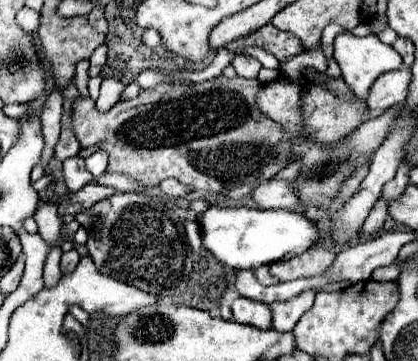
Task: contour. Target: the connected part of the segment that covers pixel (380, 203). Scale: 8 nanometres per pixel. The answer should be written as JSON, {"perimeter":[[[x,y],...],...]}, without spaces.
{"perimeter":[[[381,197],[377,200],[362,227],[363,233],[372,234],[382,229],[388,216],[388,204]]]}

